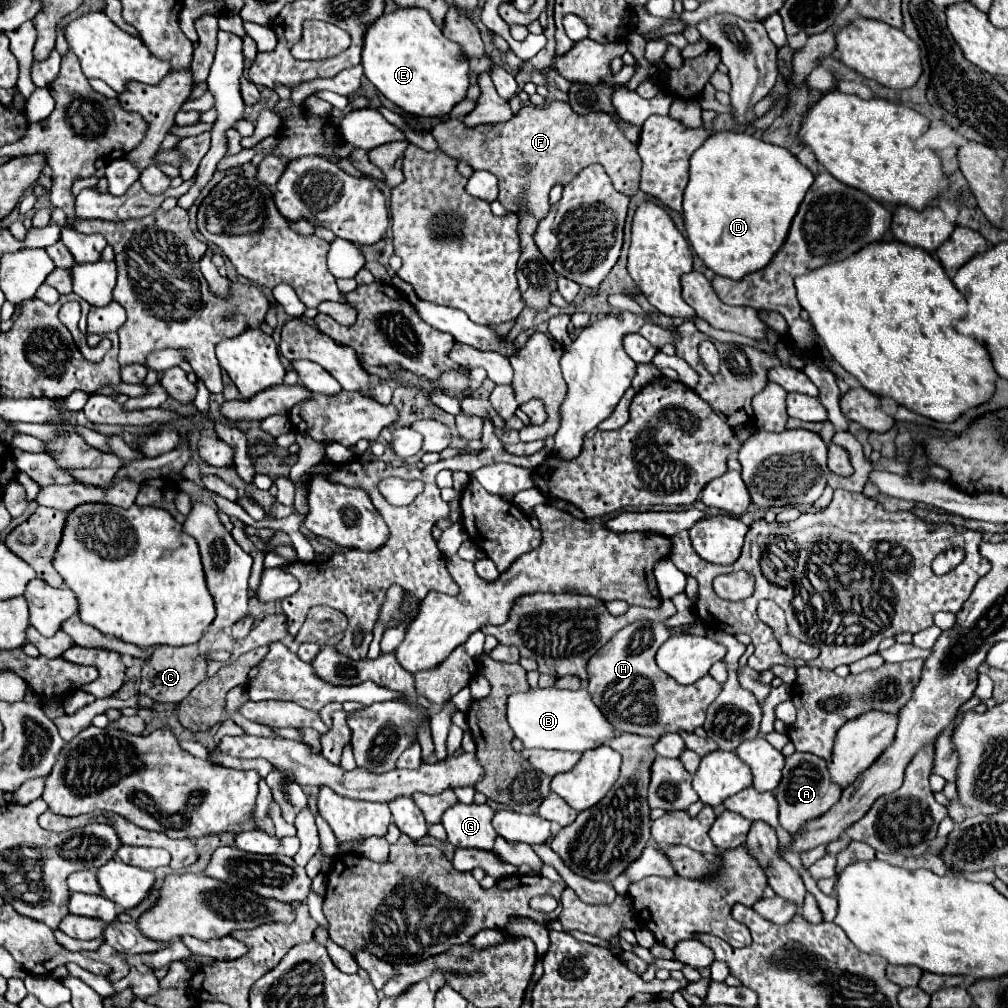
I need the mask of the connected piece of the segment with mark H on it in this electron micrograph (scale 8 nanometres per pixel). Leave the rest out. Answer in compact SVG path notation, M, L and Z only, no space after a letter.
M634 622L622 628L588 662L588 692L616 730L658 738L668 732L694 732L704 724L706 708L720 694L722 684L704 676L696 684L680 686L662 672L654 656L670 636L672 632L664 622Z

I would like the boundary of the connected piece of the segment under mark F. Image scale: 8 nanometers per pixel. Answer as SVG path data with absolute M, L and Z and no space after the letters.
M550 102L544 108L524 106L506 124L488 124L468 128L456 118L442 120L432 136L438 148L456 160L468 162L474 170L492 172L500 184L500 204L508 212L524 202L536 220L548 214L550 188L560 182L568 184L582 168L590 164L602 164L612 180L612 186L628 196L638 192L640 184L640 156L636 144L628 142L616 122L604 112L590 112L586 116L576 114L568 102Z

